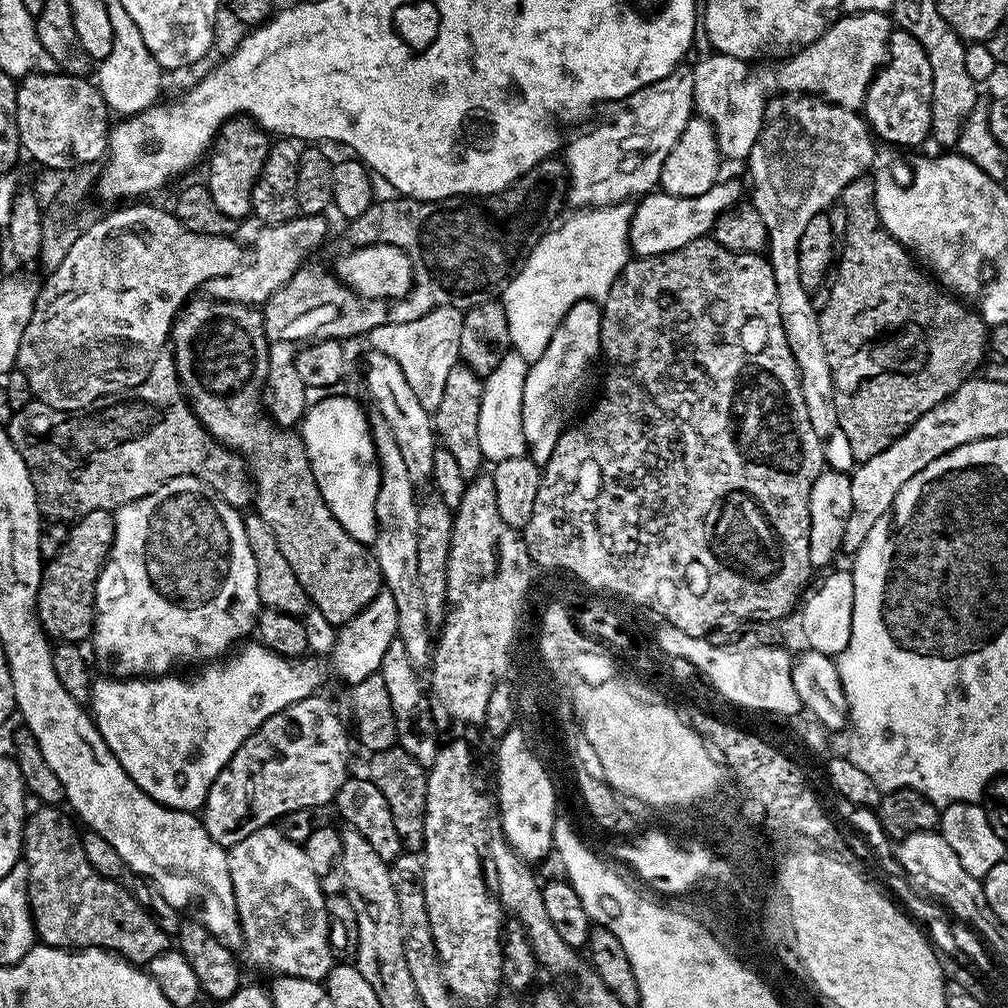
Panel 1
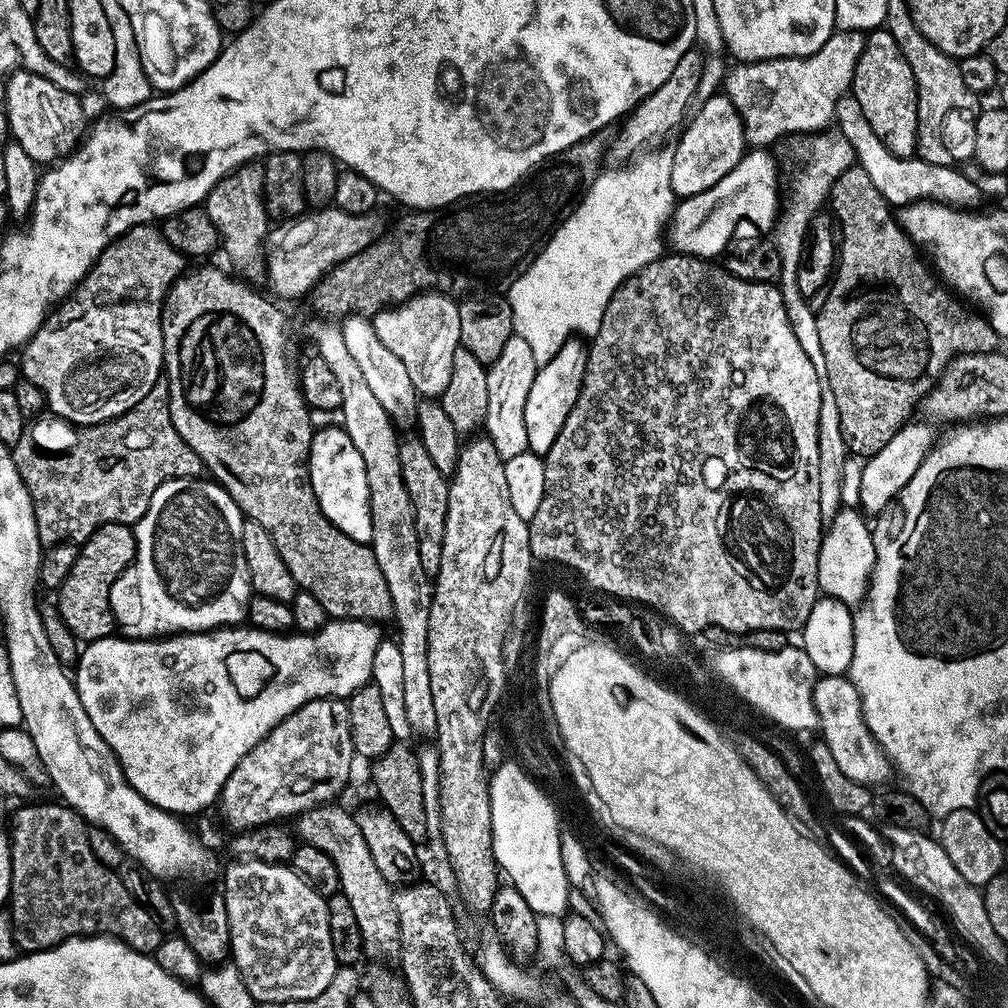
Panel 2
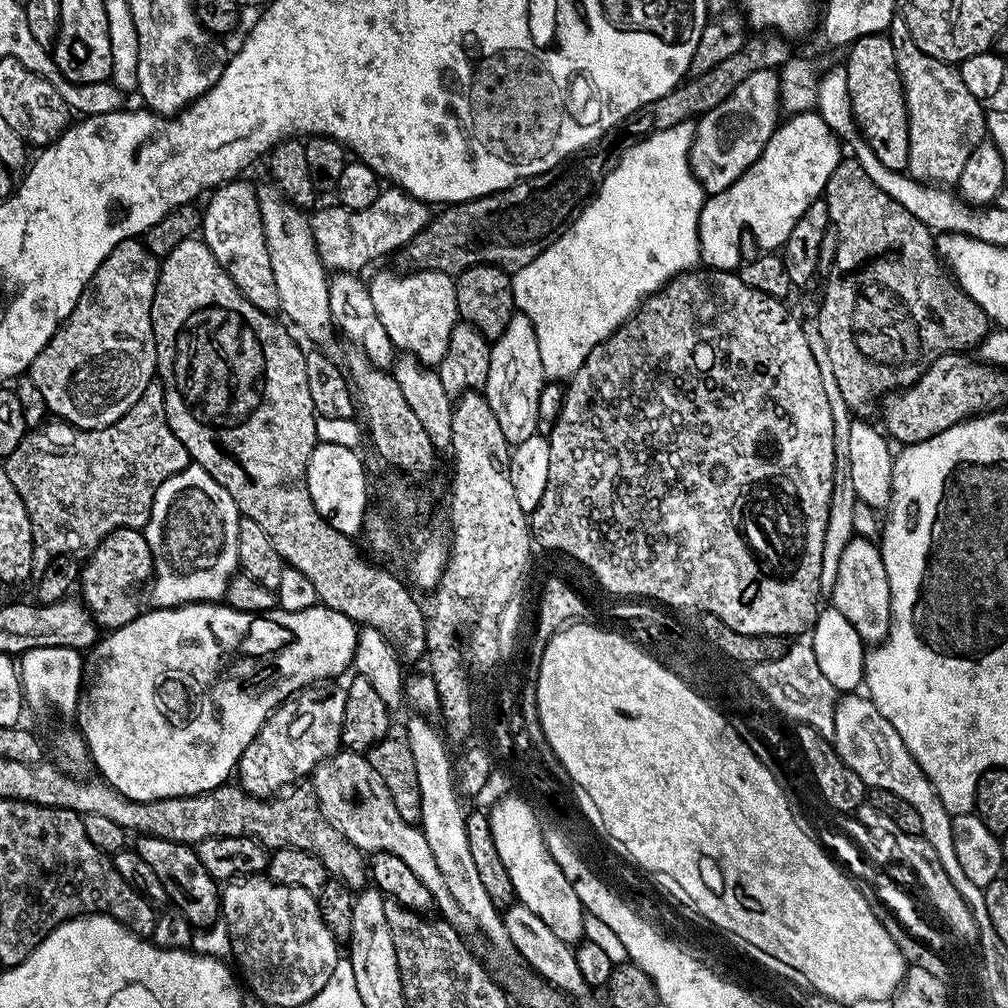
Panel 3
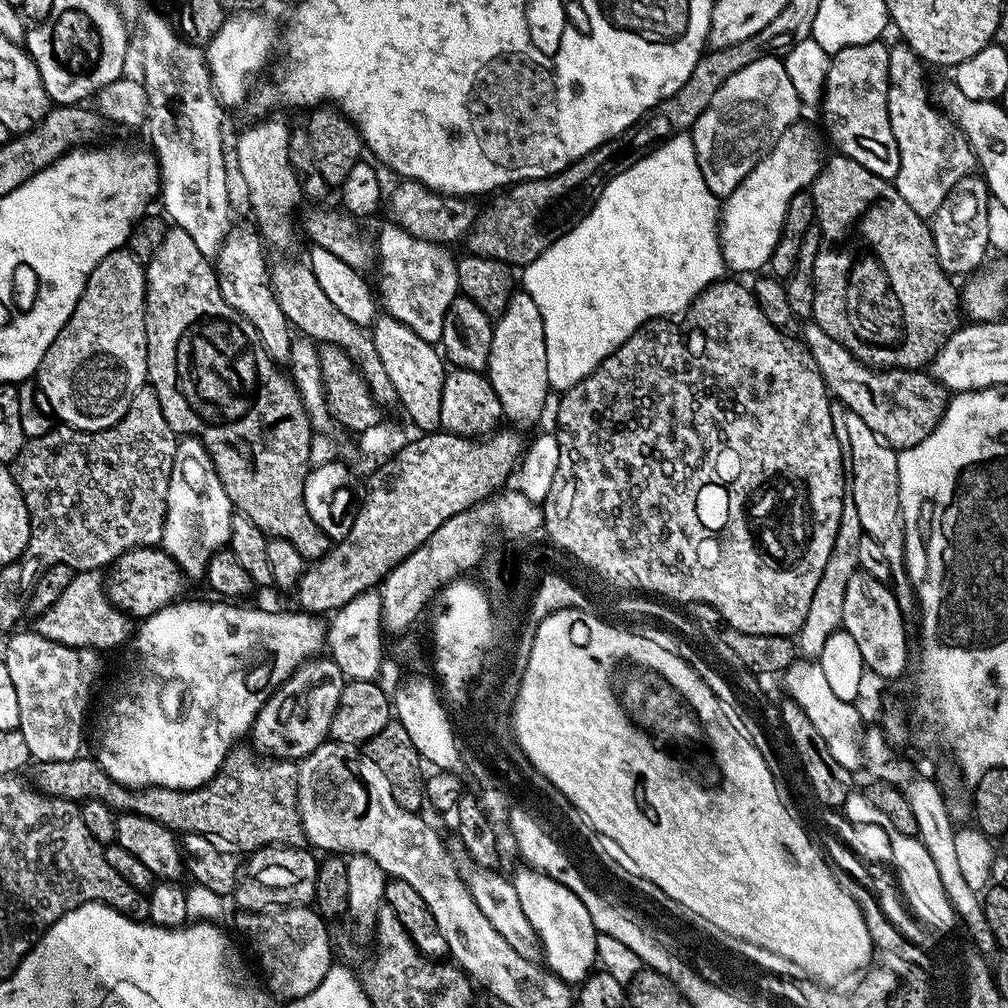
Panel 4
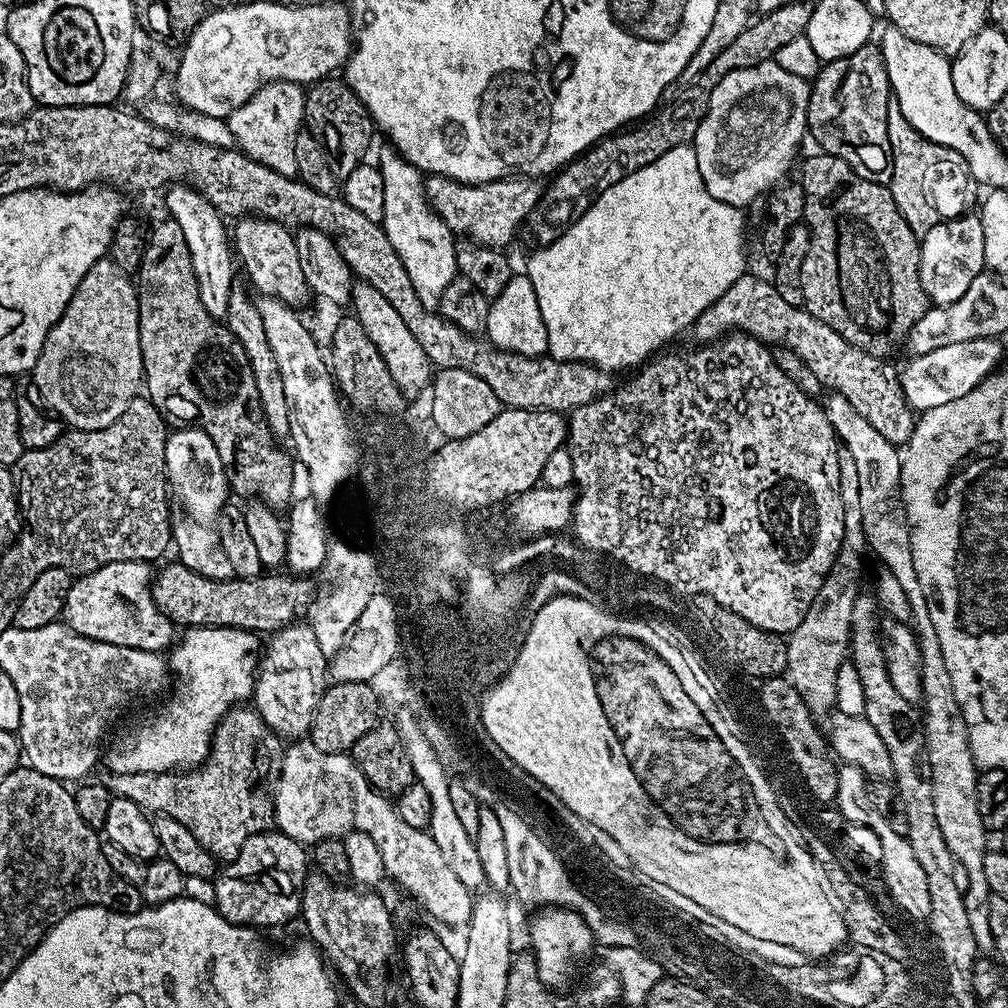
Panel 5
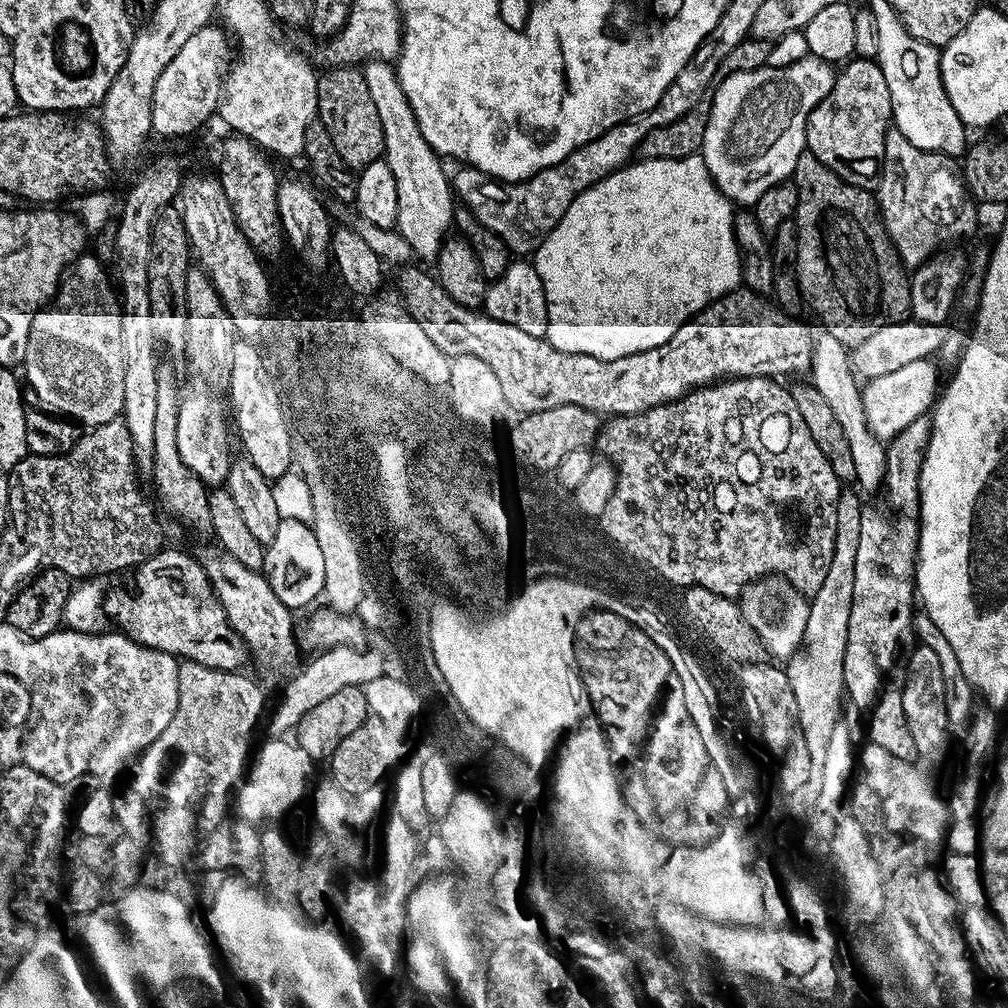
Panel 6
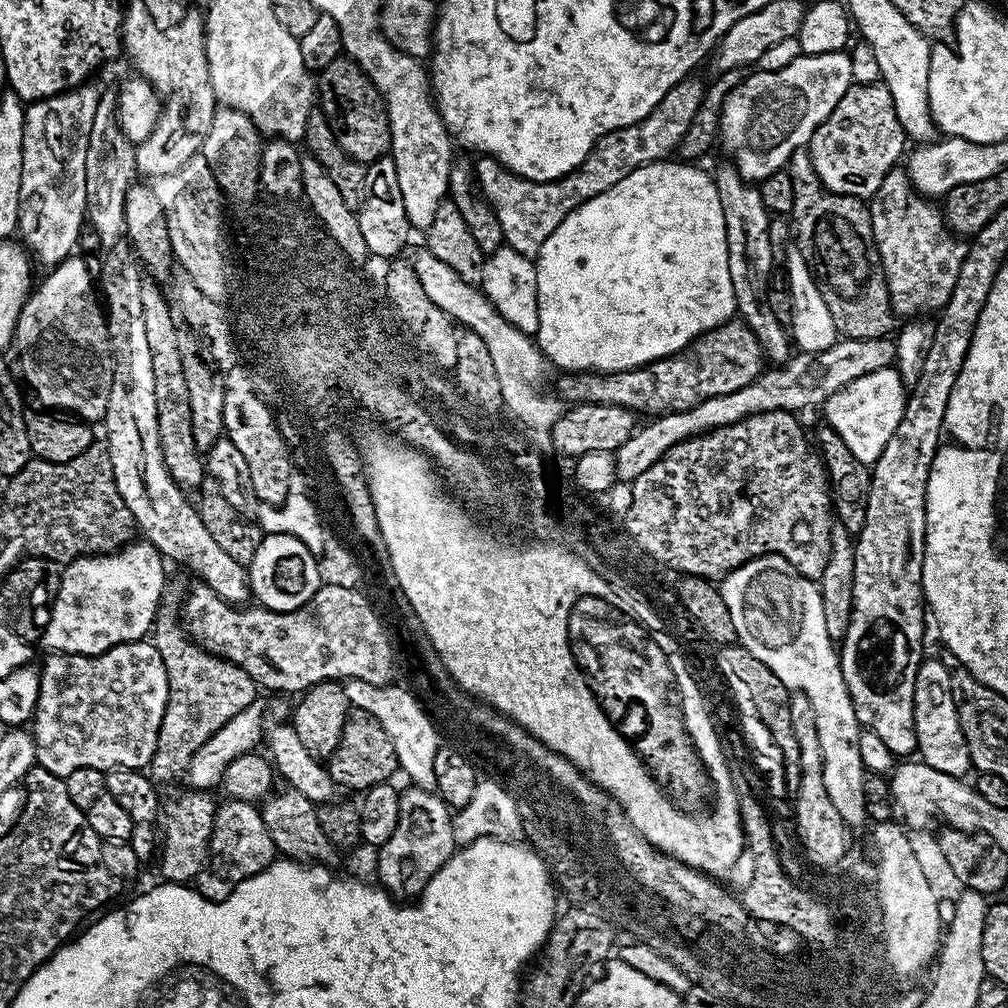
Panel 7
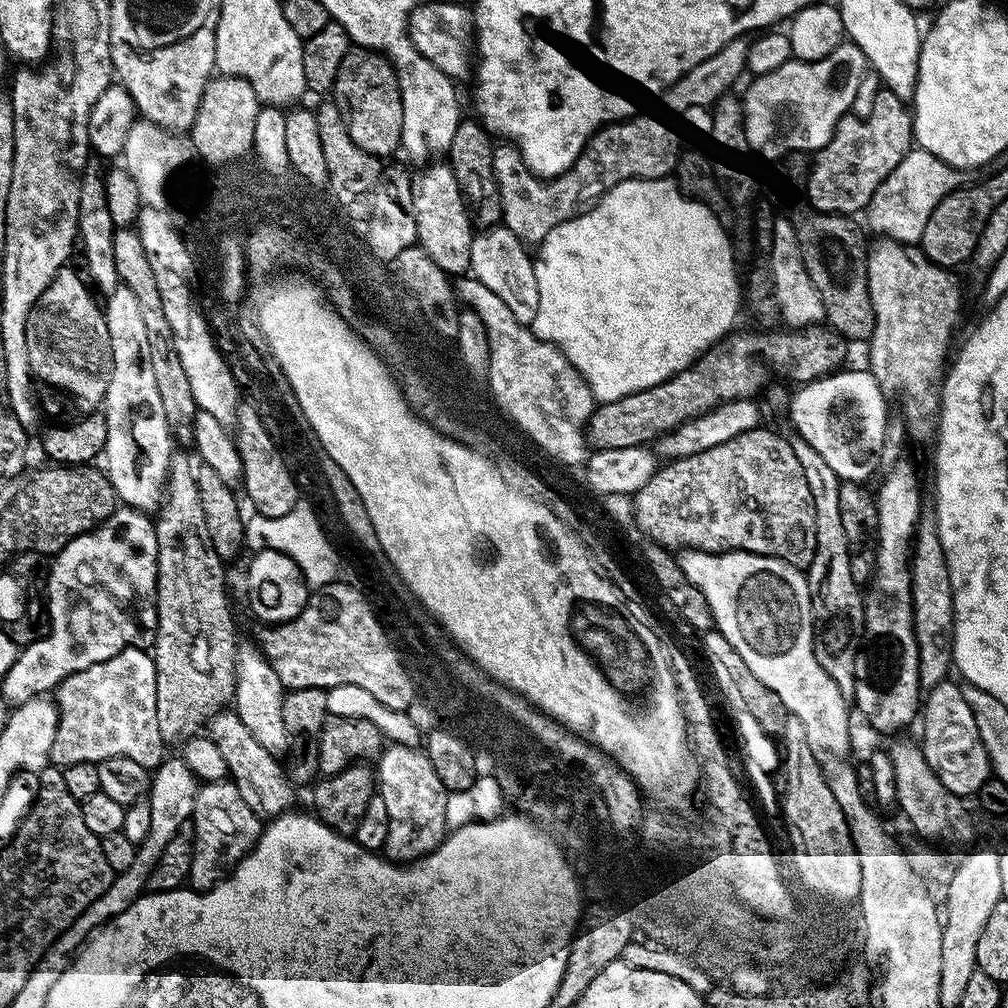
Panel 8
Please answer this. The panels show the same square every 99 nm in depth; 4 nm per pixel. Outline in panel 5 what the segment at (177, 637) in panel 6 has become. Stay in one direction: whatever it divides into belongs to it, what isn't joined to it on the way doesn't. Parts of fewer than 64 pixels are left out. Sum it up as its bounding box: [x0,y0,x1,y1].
[63,560,178,653]

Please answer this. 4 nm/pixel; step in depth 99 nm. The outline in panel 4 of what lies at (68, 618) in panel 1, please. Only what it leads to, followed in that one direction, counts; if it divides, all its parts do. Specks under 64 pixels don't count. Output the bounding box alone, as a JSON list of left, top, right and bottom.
[106,546,184,618]

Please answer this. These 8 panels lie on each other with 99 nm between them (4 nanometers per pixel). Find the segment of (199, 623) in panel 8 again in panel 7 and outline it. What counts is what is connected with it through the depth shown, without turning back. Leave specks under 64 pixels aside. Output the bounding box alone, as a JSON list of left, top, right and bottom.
[150,591,258,782]

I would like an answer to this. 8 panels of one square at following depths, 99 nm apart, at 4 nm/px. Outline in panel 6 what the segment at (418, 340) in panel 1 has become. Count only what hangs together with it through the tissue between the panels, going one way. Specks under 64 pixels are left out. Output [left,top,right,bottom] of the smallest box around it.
[362,58,454,262]

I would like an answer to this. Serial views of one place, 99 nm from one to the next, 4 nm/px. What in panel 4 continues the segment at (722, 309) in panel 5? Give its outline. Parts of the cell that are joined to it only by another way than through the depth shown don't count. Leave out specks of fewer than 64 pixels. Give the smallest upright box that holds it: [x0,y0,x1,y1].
[802,322,950,450]

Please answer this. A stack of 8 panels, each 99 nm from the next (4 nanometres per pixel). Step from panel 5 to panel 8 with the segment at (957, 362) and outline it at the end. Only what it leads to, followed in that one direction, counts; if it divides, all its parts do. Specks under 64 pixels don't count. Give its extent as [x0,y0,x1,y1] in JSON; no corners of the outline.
[788,370,890,482]

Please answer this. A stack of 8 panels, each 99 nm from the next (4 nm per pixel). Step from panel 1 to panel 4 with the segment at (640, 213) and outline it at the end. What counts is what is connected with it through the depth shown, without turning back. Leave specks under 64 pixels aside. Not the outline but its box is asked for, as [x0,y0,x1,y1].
[720,122,826,274]

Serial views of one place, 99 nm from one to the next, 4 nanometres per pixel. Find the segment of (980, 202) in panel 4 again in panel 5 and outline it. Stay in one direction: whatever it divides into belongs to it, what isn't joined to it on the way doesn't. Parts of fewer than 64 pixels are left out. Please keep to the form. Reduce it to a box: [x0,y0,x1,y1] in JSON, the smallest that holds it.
[920,215,985,306]

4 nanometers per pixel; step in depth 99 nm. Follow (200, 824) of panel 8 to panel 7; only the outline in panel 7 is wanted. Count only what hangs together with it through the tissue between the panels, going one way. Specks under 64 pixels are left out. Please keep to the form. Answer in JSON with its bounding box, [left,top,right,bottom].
[194,798,278,900]

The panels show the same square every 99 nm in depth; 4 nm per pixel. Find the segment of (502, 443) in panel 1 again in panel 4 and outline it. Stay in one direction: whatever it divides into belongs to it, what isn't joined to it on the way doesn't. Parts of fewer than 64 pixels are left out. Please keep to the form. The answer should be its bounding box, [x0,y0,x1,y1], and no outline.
[486,291,550,430]

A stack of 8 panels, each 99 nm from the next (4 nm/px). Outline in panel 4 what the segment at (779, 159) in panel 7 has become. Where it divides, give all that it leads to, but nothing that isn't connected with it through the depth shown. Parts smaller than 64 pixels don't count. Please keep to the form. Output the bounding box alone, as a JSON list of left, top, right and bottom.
[690,55,802,198]

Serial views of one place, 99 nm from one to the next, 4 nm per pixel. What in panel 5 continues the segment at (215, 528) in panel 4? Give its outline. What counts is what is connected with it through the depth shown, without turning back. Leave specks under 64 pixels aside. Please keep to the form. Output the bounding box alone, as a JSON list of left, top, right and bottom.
[164,426,230,522]

